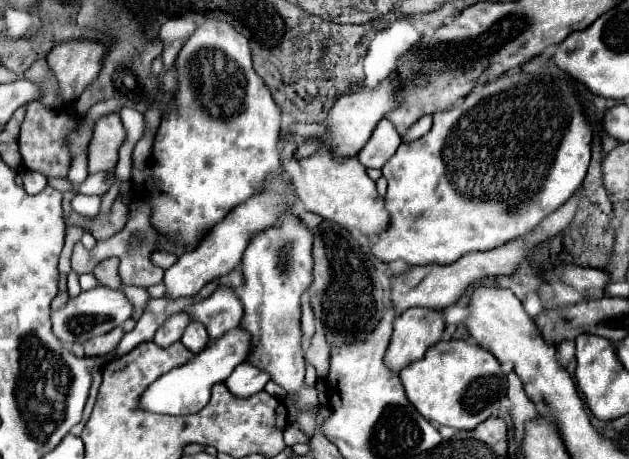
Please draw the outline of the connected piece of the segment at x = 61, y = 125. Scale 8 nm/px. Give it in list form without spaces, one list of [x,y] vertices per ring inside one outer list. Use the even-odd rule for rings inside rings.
[[[30,102],[26,118],[20,128],[20,136],[18,136],[18,146],[20,146],[20,156],[24,166],[28,170],[44,174],[46,178],[66,178],[70,160],[72,160],[70,150],[66,146],[66,136],[70,134],[70,130],[78,126],[78,122],[80,120],[76,120],[70,114],[54,112],[52,108],[46,108],[40,102]]]

